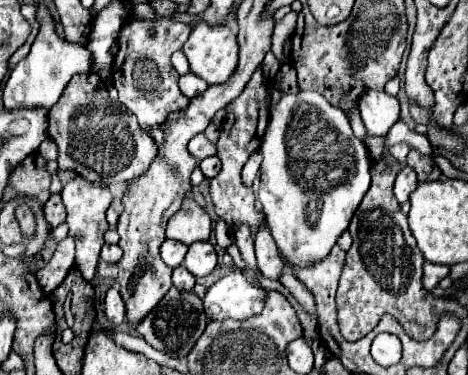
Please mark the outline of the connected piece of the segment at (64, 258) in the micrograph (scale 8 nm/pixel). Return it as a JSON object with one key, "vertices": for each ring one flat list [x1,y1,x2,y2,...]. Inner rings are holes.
{"vertices":[[68,236,66,240,62,240,56,246,56,252,54,252,52,260,48,262,48,266,44,266,42,270,36,272,40,286,48,294,54,292,62,284,62,280,66,278,66,274,72,270,72,266,74,266,74,242]]}

